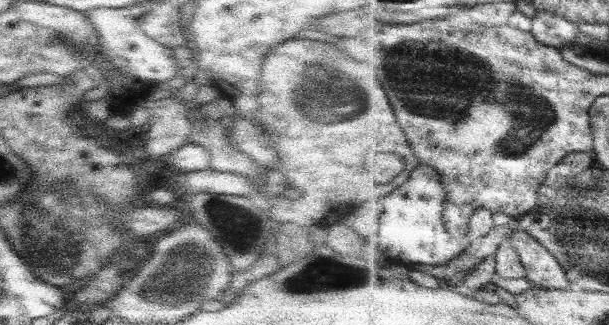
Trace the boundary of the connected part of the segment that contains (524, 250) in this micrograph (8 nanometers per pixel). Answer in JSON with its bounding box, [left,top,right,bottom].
[508,230,574,290]

